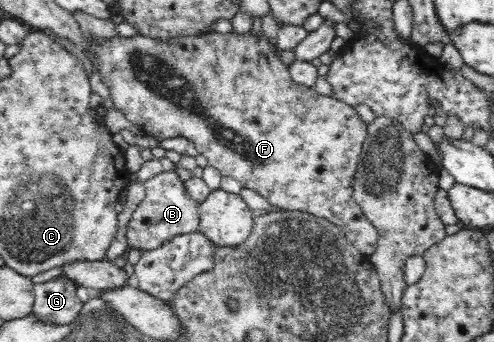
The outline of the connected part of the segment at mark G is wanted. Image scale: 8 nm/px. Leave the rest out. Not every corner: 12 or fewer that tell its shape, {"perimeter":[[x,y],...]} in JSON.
{"perimeter":[[63,275],[34,285],[33,316],[67,325],[81,312]]}

